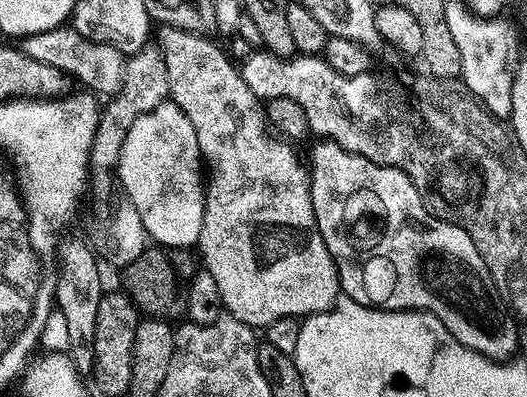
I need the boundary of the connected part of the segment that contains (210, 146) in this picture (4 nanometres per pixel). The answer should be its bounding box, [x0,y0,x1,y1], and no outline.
[155,25,341,327]

